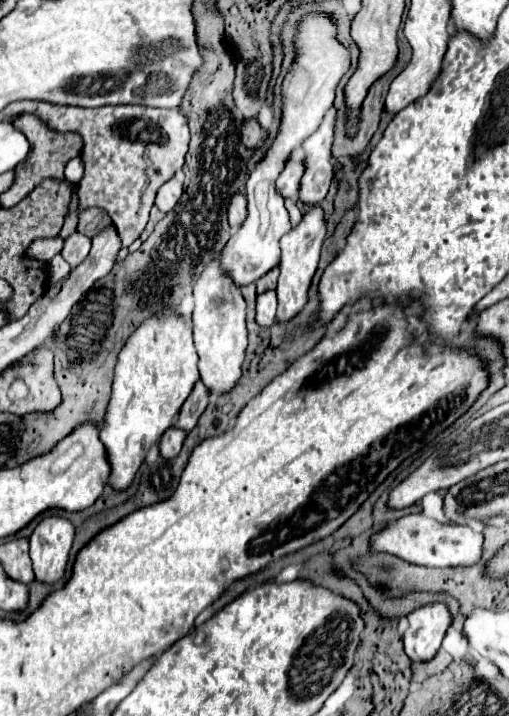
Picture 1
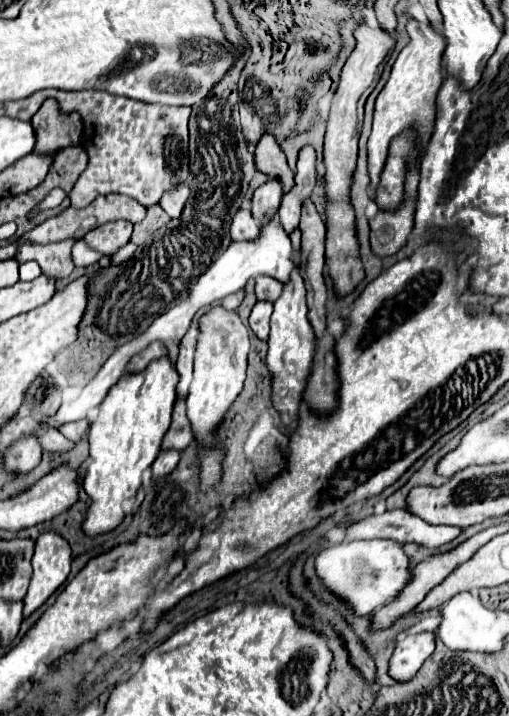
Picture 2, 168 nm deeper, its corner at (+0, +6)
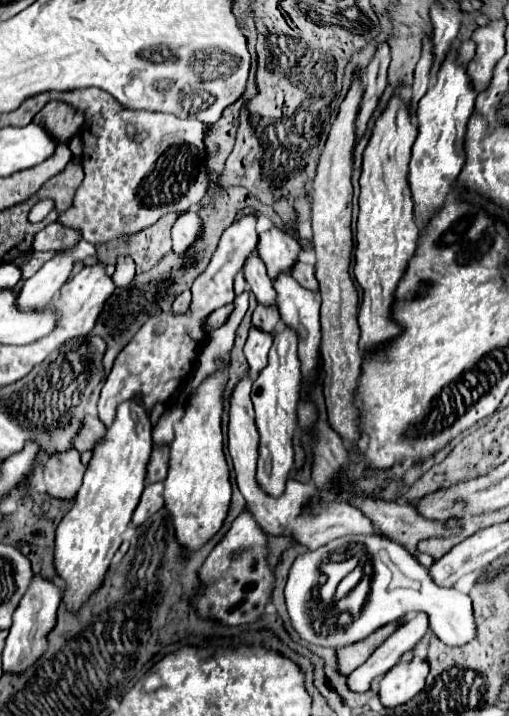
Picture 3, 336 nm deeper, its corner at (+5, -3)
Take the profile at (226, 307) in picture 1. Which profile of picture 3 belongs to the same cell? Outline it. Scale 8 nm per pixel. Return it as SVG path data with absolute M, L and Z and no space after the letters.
M217 359L217 371L211 373L197 389L195 393L189 397L187 405L185 405L185 413L183 419L175 425L175 439L171 443L171 459L169 459L169 475L165 479L165 507L173 517L175 523L175 533L177 539L183 547L195 551L199 549L203 543L207 543L223 525L223 519L227 515L229 503L231 503L231 483L229 483L229 467L225 461L225 453L223 453L223 427L221 427L221 419L223 419L223 409L225 409L225 387L229 381L229 363L223 363L221 359Z

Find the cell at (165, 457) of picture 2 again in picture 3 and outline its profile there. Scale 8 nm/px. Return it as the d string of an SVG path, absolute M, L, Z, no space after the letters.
M163 481L159 483L151 483L145 487L141 501L133 513L133 523L141 525L147 517L151 517L155 511L159 511L163 507Z

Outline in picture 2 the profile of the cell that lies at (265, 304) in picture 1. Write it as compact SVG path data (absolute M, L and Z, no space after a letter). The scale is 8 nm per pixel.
M256 302L254 310L250 314L250 328L260 340L268 340L270 316L272 316L272 304L270 302Z

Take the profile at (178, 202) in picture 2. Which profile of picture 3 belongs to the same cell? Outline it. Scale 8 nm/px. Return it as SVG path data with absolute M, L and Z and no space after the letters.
M187 209L175 219L171 227L171 239L173 239L175 253L183 255L183 251L195 241L195 235L199 235L199 217L195 211Z

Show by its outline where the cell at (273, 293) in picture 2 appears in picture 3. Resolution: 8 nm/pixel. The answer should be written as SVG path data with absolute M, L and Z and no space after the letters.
M257 303L255 311L253 311L253 325L267 331L267 333L273 333L279 325L281 317L279 317L279 311L277 307L271 307L271 305L263 305L263 303Z

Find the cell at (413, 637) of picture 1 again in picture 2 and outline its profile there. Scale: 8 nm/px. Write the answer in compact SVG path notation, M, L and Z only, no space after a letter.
M422 632L408 636L406 640L396 644L396 650L388 664L388 676L396 682L408 682L416 676L420 666L434 652L434 634Z

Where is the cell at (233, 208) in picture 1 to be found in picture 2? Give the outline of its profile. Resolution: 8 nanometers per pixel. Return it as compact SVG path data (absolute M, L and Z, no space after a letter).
M240 210L234 216L232 228L230 228L230 236L234 242L242 242L242 240L256 240L260 236L260 228L256 226L254 218L250 216L250 210Z

